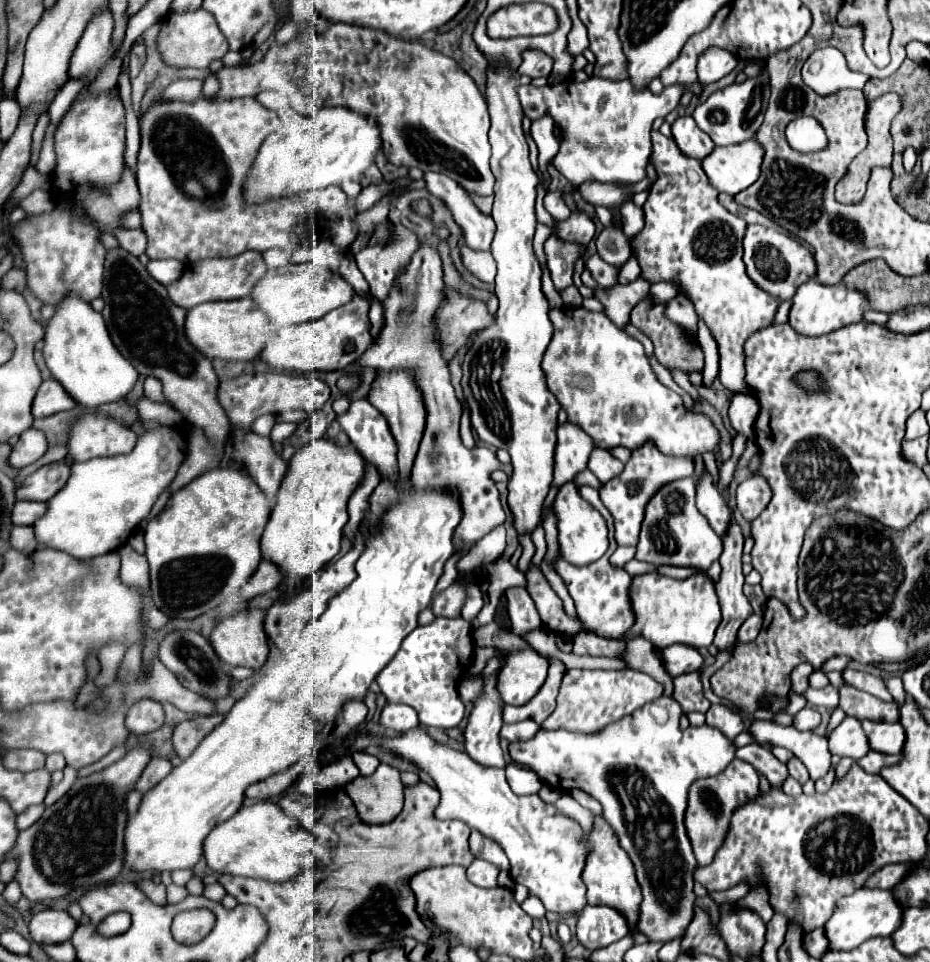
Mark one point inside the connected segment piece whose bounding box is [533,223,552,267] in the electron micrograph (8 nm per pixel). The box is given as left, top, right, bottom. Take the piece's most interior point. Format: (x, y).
(542, 232)

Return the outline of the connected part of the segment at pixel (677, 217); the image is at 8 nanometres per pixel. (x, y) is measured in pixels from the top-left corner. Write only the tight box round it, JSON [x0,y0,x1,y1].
[633,132,779,394]

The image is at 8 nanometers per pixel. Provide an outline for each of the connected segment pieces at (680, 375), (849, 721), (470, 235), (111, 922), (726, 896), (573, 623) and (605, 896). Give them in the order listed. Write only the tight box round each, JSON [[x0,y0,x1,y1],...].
[[669,370,699,400],[829,716,869,762],[425,172,495,250],[97,912,131,936],[711,882,751,902],[525,564,589,638],[583,816,643,934]]

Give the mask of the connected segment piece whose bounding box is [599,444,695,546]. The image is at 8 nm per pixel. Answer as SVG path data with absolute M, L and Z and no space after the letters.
M645 444L631 452L629 462L625 464L623 472L609 482L605 482L599 490L601 502L607 506L607 510L615 518L615 540L619 546L635 546L639 538L639 526L643 522L643 510L649 502L649 498L659 490L659 486L665 486L667 482L675 482L679 478L693 476L693 460L681 458L681 456L665 456L661 454L653 444Z

